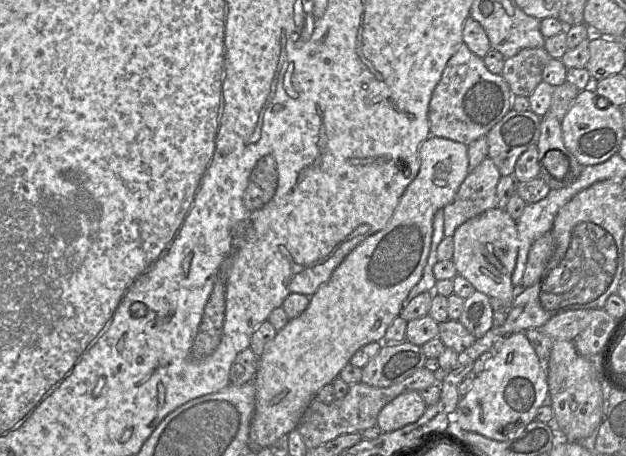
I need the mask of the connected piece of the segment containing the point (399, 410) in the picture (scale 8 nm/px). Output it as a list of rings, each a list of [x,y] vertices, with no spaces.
[[[407,391],[387,403],[379,412],[377,426],[383,432],[392,432],[415,423],[425,412],[427,405],[420,393]]]

